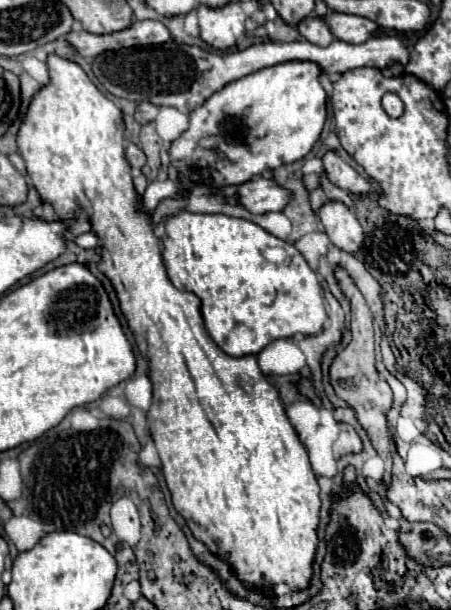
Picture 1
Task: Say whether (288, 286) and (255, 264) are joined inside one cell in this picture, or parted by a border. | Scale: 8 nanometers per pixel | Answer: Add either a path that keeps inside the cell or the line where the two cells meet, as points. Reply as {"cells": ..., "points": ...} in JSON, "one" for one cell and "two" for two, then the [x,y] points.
{"cells":"one","points":[[283,277],[264,276]]}

